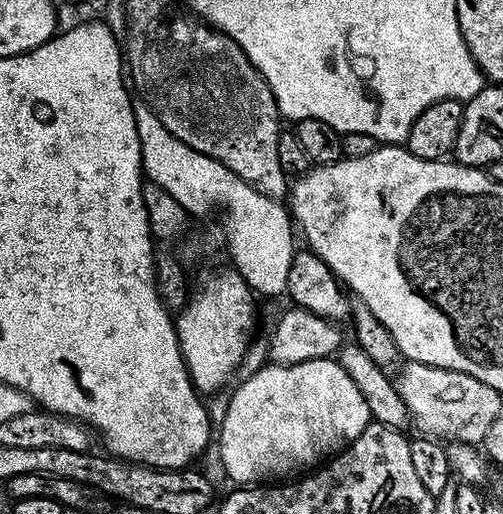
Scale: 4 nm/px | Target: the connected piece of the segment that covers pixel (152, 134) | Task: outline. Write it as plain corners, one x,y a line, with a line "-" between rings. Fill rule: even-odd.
150,111
137,112
136,122
142,143
145,178
162,187
166,195
174,195
193,218
217,217
228,236
232,265
244,277
253,294
283,298
288,292
292,260
298,252
292,238
294,221
289,210
281,202
258,192
222,163
194,151
194,147
186,147
186,143
162,131
162,123
158,123

